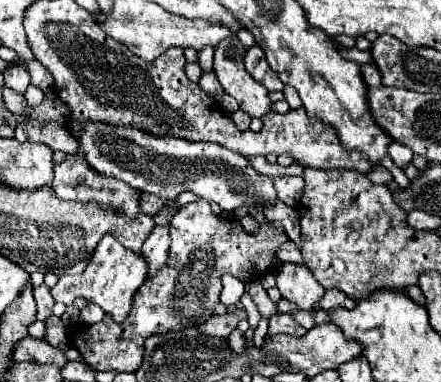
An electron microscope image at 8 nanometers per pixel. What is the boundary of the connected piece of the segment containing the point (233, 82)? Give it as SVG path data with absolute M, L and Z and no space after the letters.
M238 37L220 41L214 53L214 73L224 91L238 101L244 113L250 117L262 117L270 111L272 101L268 91L244 69L244 55L246 49Z

